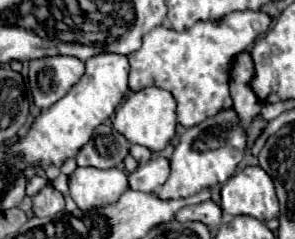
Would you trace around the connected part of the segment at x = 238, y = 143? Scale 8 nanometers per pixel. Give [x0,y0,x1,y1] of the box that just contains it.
[159,108,247,200]

